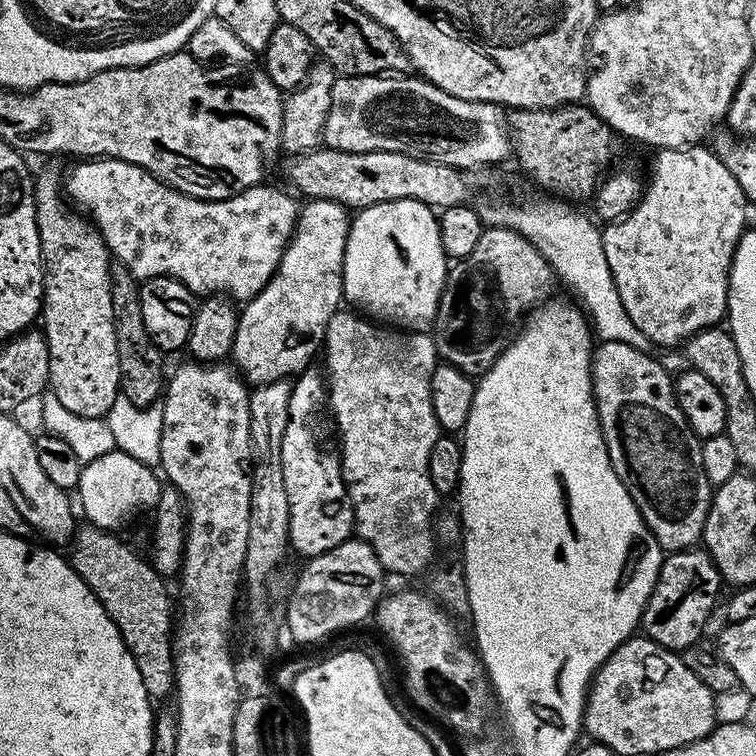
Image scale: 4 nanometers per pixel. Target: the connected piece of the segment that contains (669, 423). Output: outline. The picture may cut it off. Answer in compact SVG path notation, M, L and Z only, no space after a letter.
M606 340L592 353L592 393L596 399L596 413L600 419L600 429L604 435L606 450L610 454L610 462L614 466L614 474L618 474L622 486L626 486L634 506L638 506L644 525L652 531L654 538L665 553L681 552L683 548L693 547L704 535L704 523L706 522L706 514L710 510L714 486L706 478L706 470L702 470L701 437L694 434L694 430L686 422L686 418L676 401L676 385L673 377L671 375L668 377L667 370L652 357L652 354L638 350L634 346L626 346L626 342Z

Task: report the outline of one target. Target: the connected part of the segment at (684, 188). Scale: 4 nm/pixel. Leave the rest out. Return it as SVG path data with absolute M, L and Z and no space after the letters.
M689 146L687 148L661 148L655 153L652 160L652 177L646 180L642 188L642 195L636 204L636 209L622 220L611 221L603 229L604 249L606 250L606 262L608 271L614 274L616 283L616 296L622 298L624 312L630 314L630 322L633 328L642 330L646 334L649 345L661 344L664 348L672 348L683 345L694 334L698 334L707 328L715 328L725 319L728 311L728 275L732 269L732 255L736 253L736 247L740 237L746 231L744 223L748 220L750 205L744 197L744 191L738 184L737 178L730 174L730 170L723 165L716 153L708 146Z

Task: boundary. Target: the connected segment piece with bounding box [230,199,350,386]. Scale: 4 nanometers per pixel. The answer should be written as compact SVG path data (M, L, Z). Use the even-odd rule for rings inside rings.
M309 199L299 211L296 229L284 247L282 262L278 270L266 282L266 286L257 296L247 301L239 309L240 321L238 334L234 334L234 346L230 357L231 363L238 369L241 377L249 385L259 386L288 380L305 372L317 359L324 343L326 326L330 326L330 318L341 311L344 300L344 255L348 241L350 223L349 209L333 200Z

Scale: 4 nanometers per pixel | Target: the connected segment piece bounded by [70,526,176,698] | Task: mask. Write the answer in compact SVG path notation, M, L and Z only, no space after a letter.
M77 527L70 545L72 569L90 586L114 626L118 626L118 634L122 634L122 642L126 642L138 674L142 674L142 686L146 686L149 697L171 697L176 686L173 597L168 597L165 577L159 576L145 557L143 560L116 536L119 535L107 528Z

